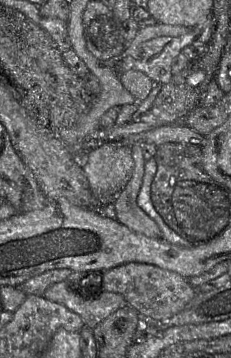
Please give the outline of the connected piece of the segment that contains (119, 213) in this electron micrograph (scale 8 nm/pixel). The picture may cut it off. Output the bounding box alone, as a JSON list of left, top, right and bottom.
[114,144,162,238]

